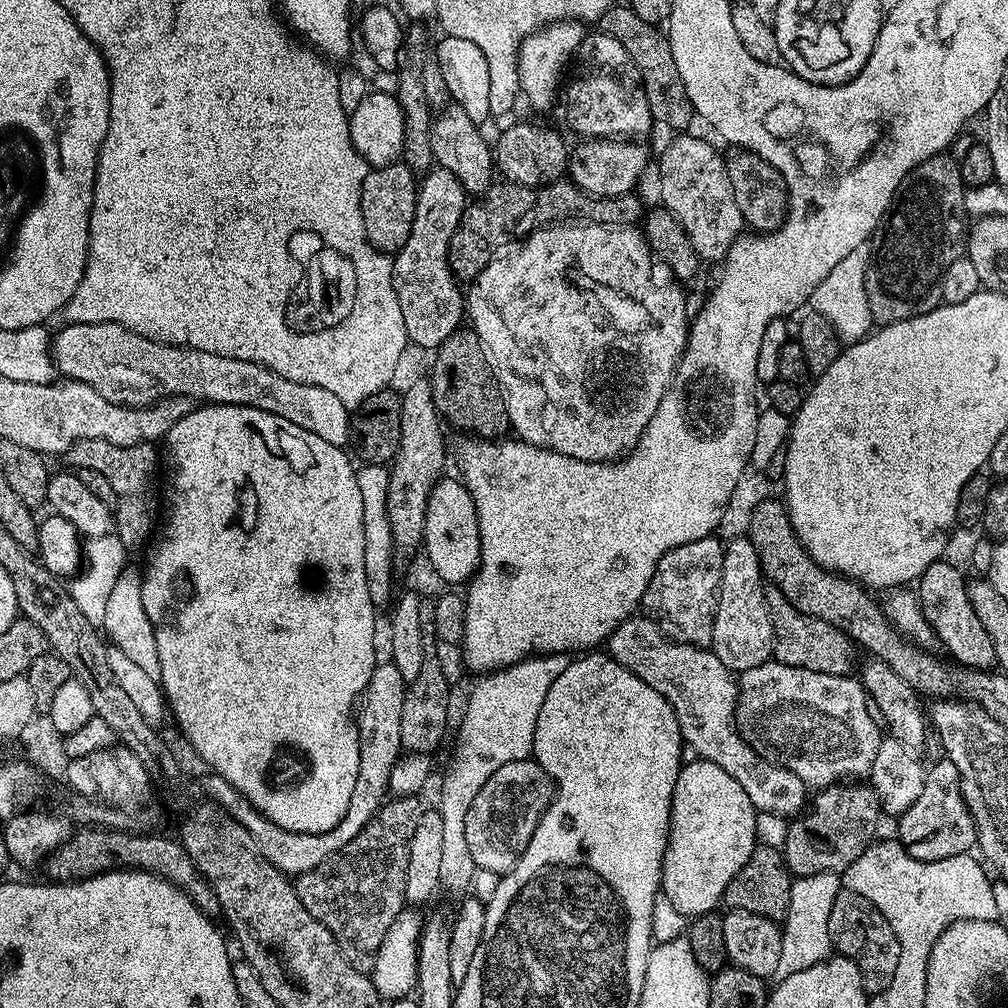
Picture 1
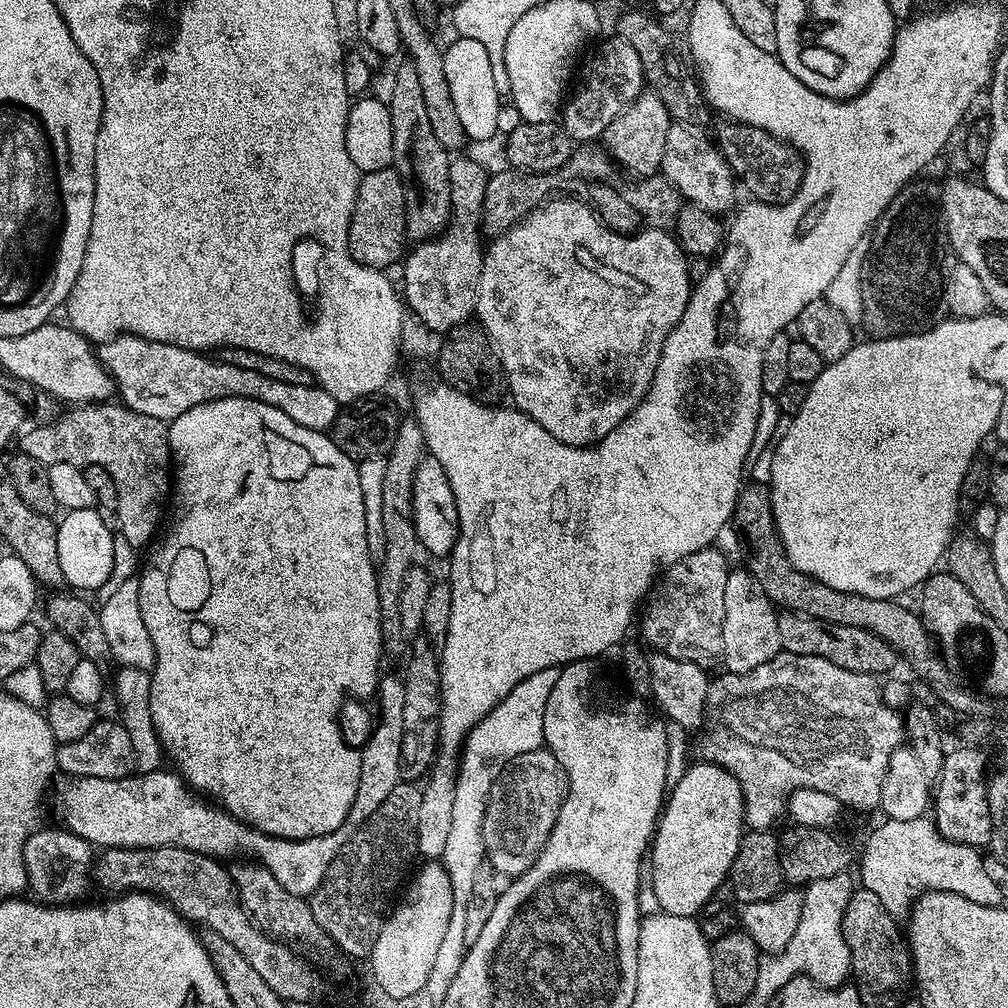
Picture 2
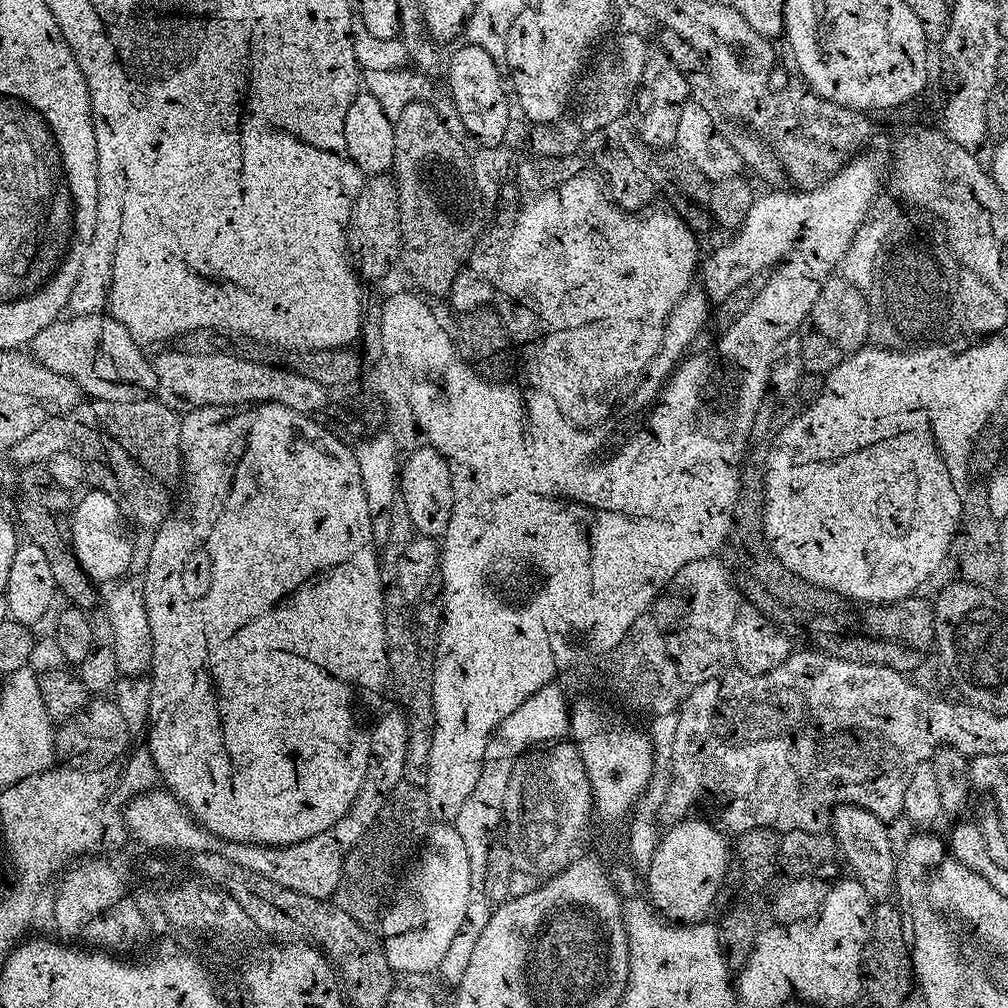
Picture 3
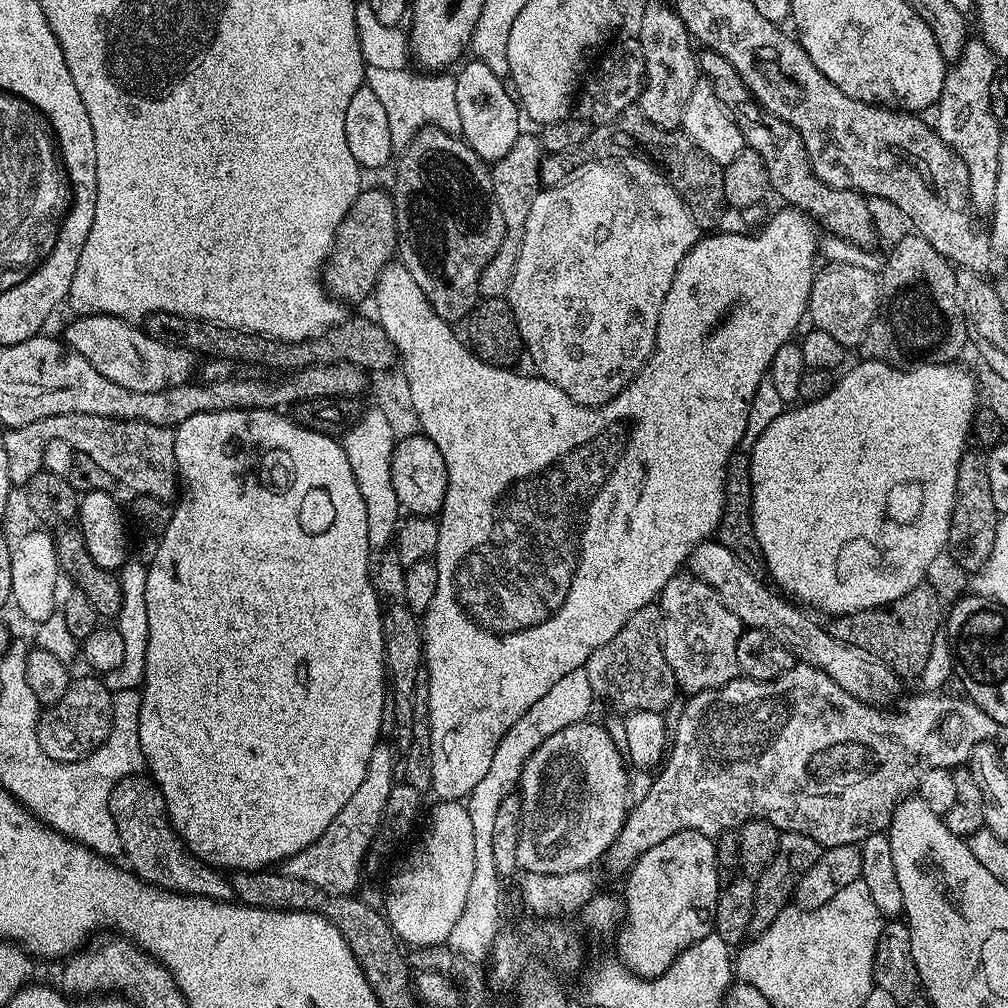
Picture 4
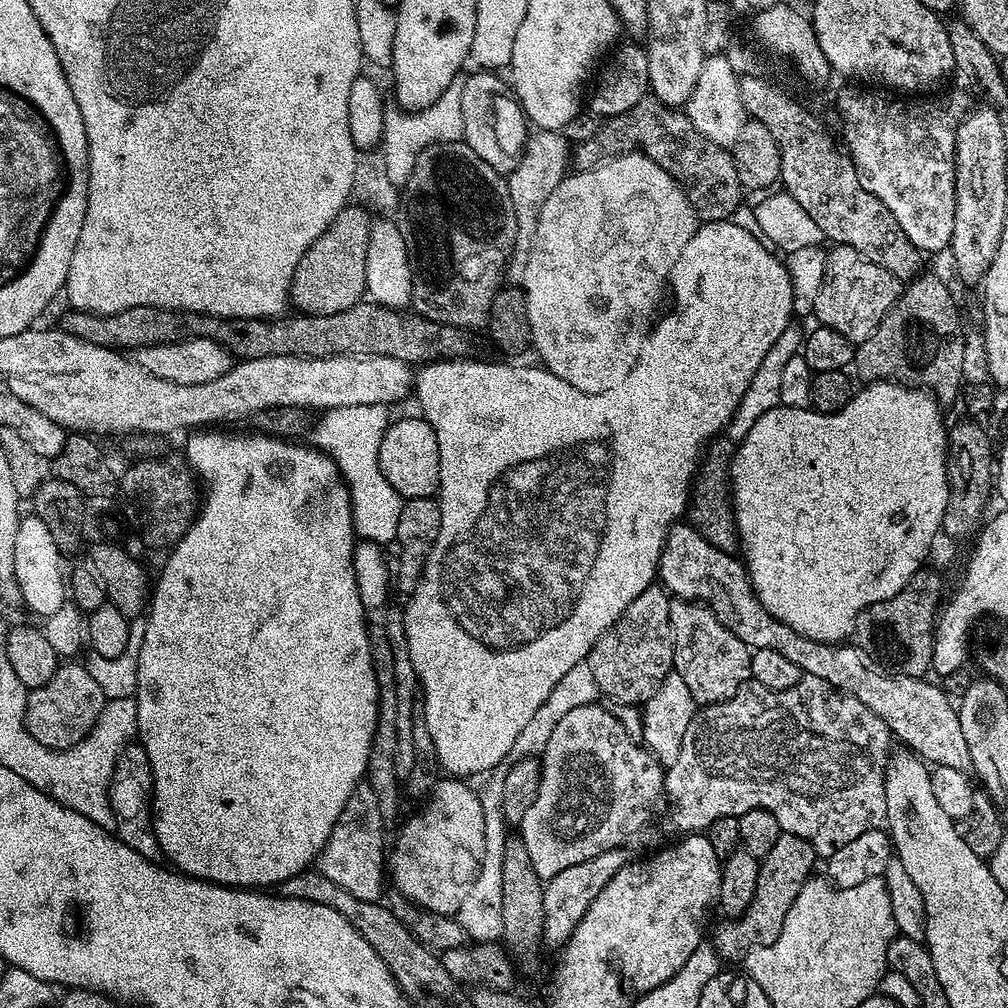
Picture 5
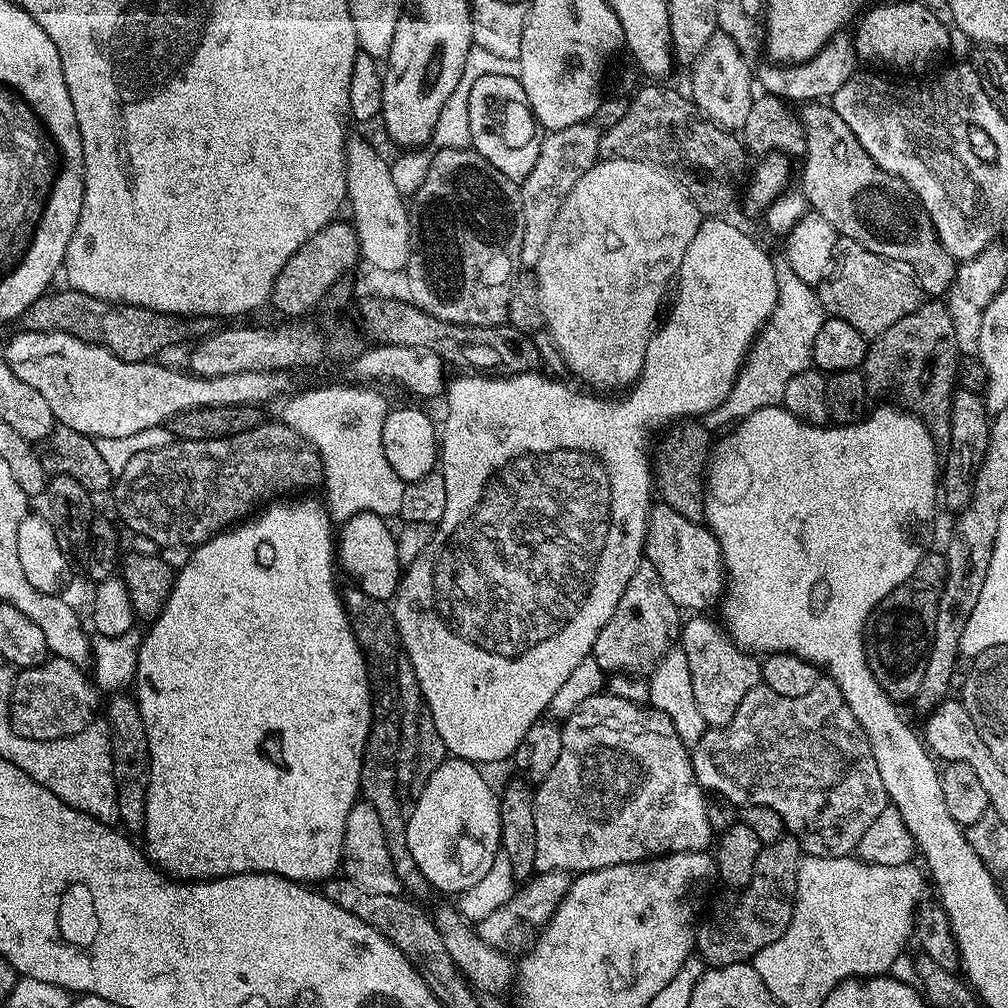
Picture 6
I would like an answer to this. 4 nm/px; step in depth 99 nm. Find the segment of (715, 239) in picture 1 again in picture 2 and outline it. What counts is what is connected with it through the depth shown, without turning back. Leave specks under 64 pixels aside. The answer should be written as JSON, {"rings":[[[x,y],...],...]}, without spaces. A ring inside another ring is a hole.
{"rings":[[[673,122],[670,134],[666,134],[666,154],[662,154],[660,172],[679,190],[687,203],[701,208],[703,212],[724,214],[728,207],[731,209],[737,203],[738,180],[728,164],[728,159],[723,156],[710,136],[708,141],[704,131],[698,124]]]}

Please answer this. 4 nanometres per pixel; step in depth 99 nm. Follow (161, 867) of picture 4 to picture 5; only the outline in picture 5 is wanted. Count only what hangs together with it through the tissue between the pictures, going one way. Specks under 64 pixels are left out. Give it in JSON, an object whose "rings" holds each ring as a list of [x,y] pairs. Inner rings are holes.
{"rings":[[[139,742],[125,744],[114,762],[112,777],[108,783],[108,797],[116,815],[115,835],[126,846],[138,850],[148,860],[156,860],[158,845],[152,833],[152,771],[146,758],[146,750]]]}

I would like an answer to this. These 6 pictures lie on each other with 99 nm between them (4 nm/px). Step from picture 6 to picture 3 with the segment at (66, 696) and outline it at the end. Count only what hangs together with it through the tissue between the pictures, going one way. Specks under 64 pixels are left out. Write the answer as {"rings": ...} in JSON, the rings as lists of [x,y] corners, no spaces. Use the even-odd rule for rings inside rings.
{"rings":[[[92,698],[78,714],[63,721],[55,729],[54,755],[61,765],[70,768],[85,770],[106,768],[115,765],[125,755],[128,739],[130,739],[130,733],[122,718],[122,710],[118,710],[116,701],[111,698]]]}

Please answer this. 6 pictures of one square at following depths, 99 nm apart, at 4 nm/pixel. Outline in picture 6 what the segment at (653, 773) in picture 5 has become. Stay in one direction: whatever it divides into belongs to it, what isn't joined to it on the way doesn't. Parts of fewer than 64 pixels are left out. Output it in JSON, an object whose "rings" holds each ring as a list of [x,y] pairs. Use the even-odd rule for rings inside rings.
{"rings":[[[601,694],[586,698],[586,702],[563,721],[560,733],[562,754],[558,754],[554,770],[550,770],[545,780],[539,781],[534,792],[534,862],[537,873],[554,870],[569,874],[591,872],[594,868],[669,856],[671,852],[703,852],[713,843],[712,820],[704,801],[706,793],[696,781],[689,745],[682,743],[675,732],[664,738],[666,744],[662,748],[654,750],[656,758],[616,758],[614,752],[624,746],[616,740],[614,694]]]}

